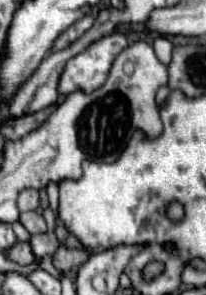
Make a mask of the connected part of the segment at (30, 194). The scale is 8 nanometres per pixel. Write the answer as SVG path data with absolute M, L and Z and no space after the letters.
M33 188L21 190L17 196L17 206L21 212L29 212L29 210L37 210L39 208L39 194Z

